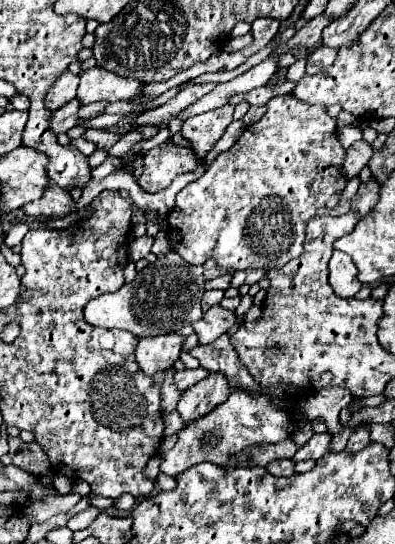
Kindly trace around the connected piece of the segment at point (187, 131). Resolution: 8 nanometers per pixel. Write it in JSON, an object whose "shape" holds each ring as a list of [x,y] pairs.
{"shape":[[[227,104],[221,106],[219,110],[211,110],[185,120],[179,132],[189,142],[189,148],[195,150],[199,158],[205,158],[231,122],[233,122],[233,104]]]}

